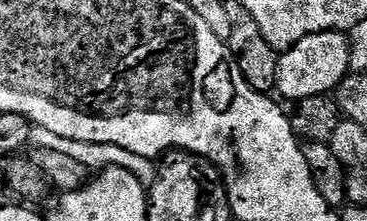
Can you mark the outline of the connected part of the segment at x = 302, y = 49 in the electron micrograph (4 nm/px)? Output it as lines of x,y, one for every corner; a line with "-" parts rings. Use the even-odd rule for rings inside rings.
346,32
311,33
307,37
303,37
303,41
299,41
280,56
276,94
281,94
282,97
280,96
280,98
282,100
300,101
307,97
319,97
336,92
345,76
350,74
350,61
349,37

